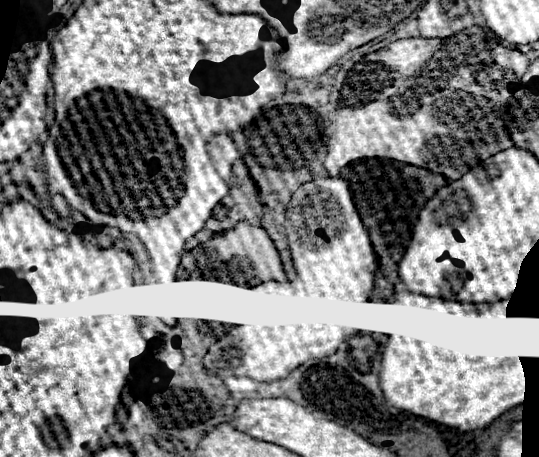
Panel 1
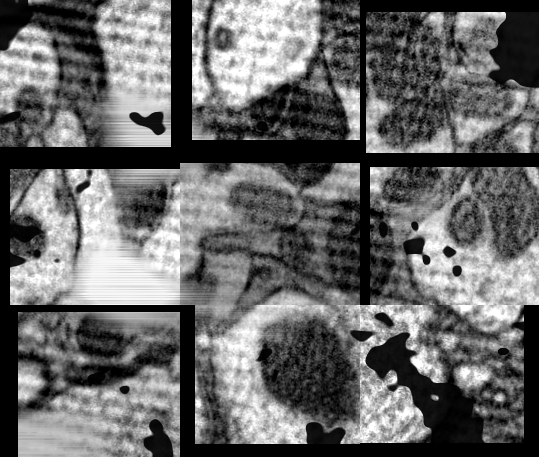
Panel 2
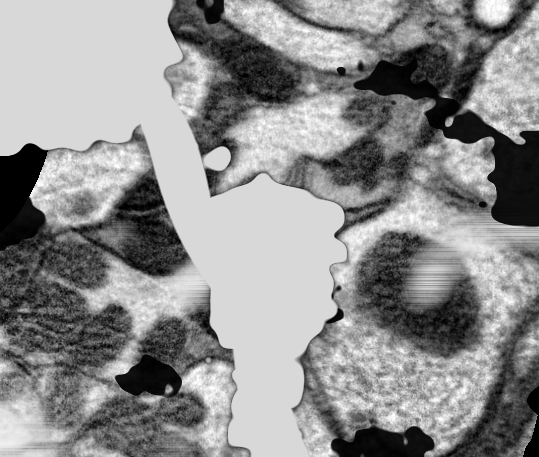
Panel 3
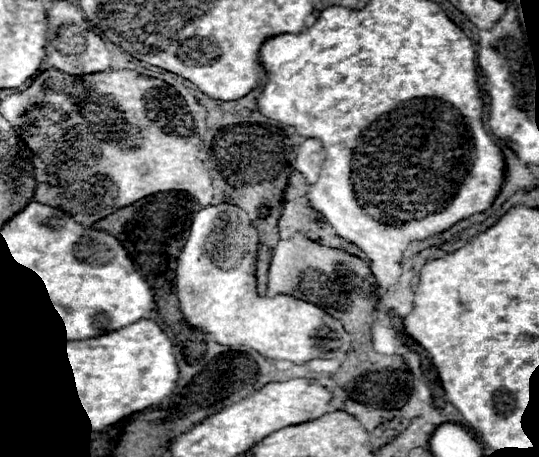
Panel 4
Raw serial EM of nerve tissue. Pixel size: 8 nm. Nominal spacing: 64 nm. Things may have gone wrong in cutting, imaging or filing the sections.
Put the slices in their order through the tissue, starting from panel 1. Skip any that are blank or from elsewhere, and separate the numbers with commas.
1, 4, 3, 2

